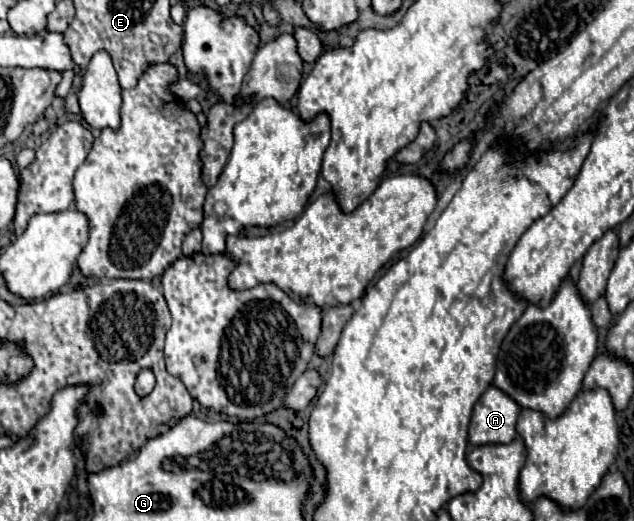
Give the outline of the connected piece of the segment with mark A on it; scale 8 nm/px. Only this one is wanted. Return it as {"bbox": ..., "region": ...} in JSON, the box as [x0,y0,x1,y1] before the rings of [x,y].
{"bbox":[470,386,520,444],"region":[[[488,386],[474,406],[470,422],[470,444],[508,444],[516,438],[516,420],[520,406],[504,390]]]}

